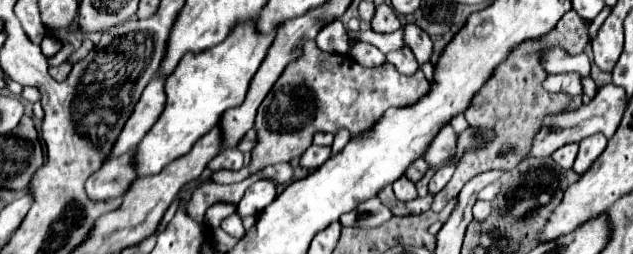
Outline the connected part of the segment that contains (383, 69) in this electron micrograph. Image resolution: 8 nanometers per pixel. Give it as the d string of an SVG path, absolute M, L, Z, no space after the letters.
M306 41L302 55L286 65L284 73L258 107L258 145L252 151L250 165L232 173L216 171L212 179L216 183L238 183L268 165L292 161L312 145L312 137L318 131L336 133L340 127L346 127L354 137L372 127L372 123L376 123L386 109L404 107L406 103L420 99L428 87L430 85L422 69L408 77L398 73L388 61L378 67L362 67L348 55L326 53L316 45L316 41Z

